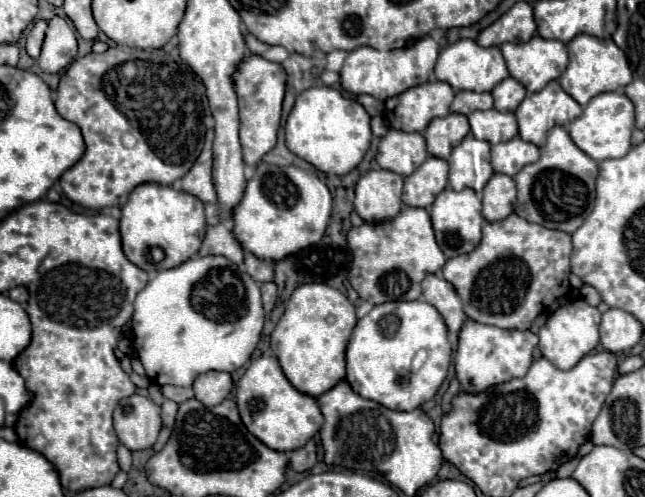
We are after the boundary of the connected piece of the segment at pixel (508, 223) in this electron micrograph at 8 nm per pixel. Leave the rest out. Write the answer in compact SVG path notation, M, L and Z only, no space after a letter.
M516 213L502 221L486 223L482 227L480 245L466 255L458 255L446 261L442 269L442 277L450 281L456 293L462 299L464 313L468 319L494 325L500 329L530 329L532 321L560 295L566 295L570 289L570 253L572 253L572 237L562 231L552 231L536 223L528 223Z

